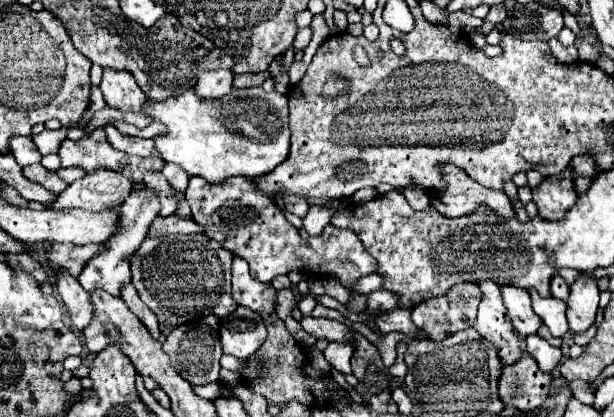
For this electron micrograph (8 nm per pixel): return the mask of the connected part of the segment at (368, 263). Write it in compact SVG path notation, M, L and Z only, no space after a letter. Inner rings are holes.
M190 177L186 199L192 209L192 219L204 227L208 237L220 241L224 249L246 259L256 281L270 283L274 277L298 269L316 275L336 275L344 287L352 289L360 277L370 275L376 269L376 259L362 247L356 233L350 229L326 225L320 237L302 239L298 229L282 215L278 205L272 205L272 201L268 201L268 197L260 197L260 193L252 193L252 181L246 177L228 177L220 183L220 193L216 197L218 203L198 203L198 179Z

